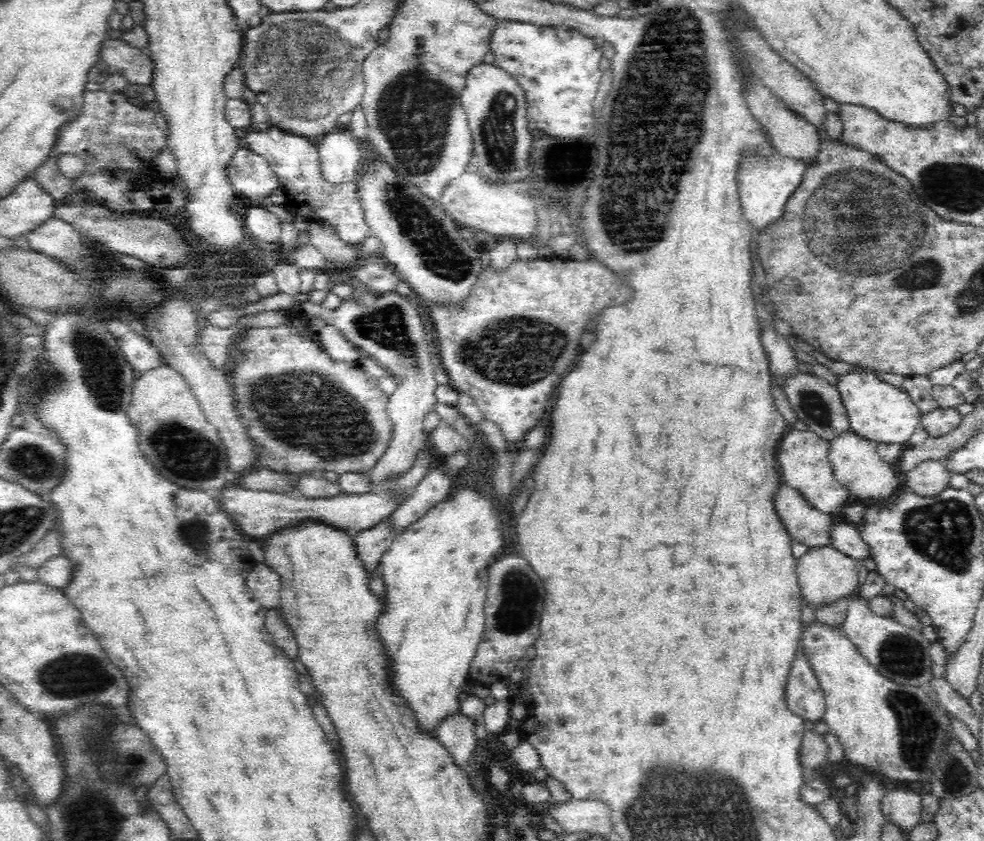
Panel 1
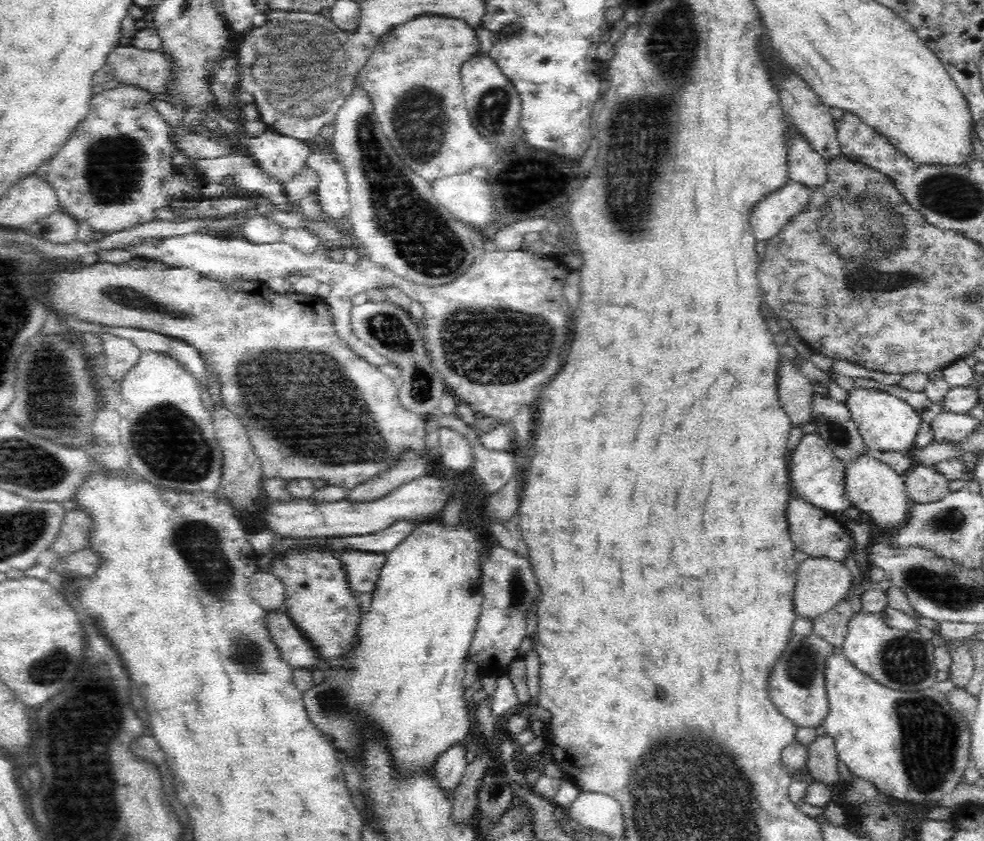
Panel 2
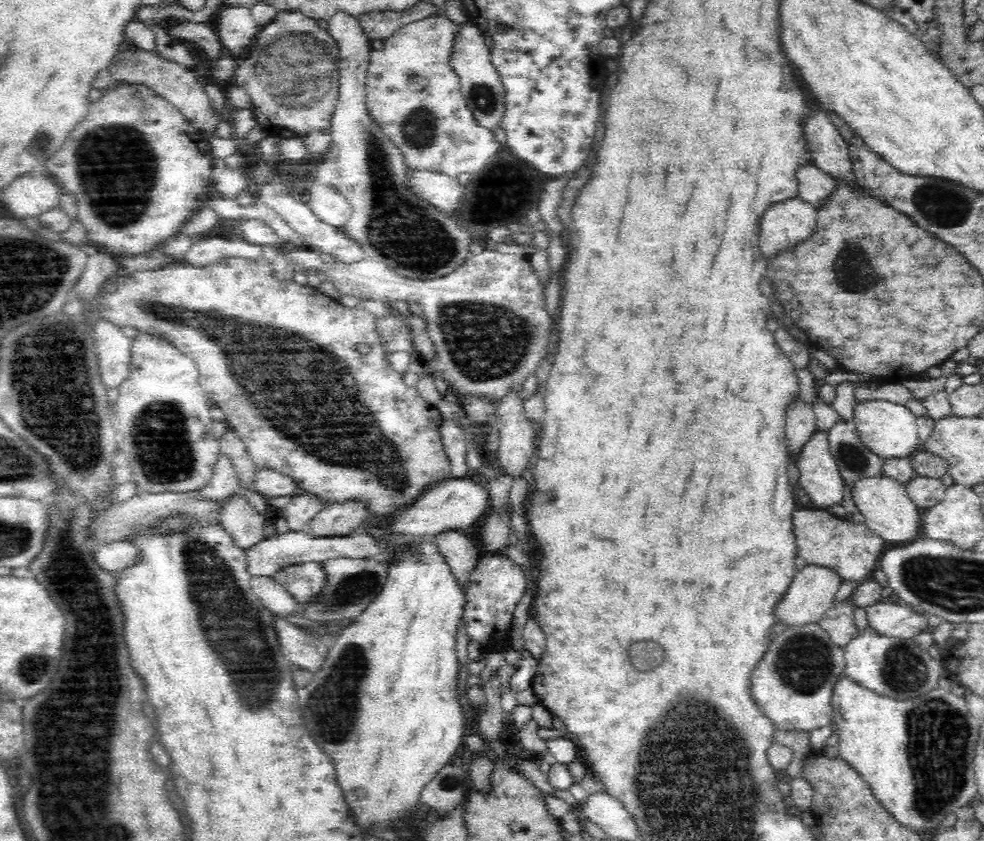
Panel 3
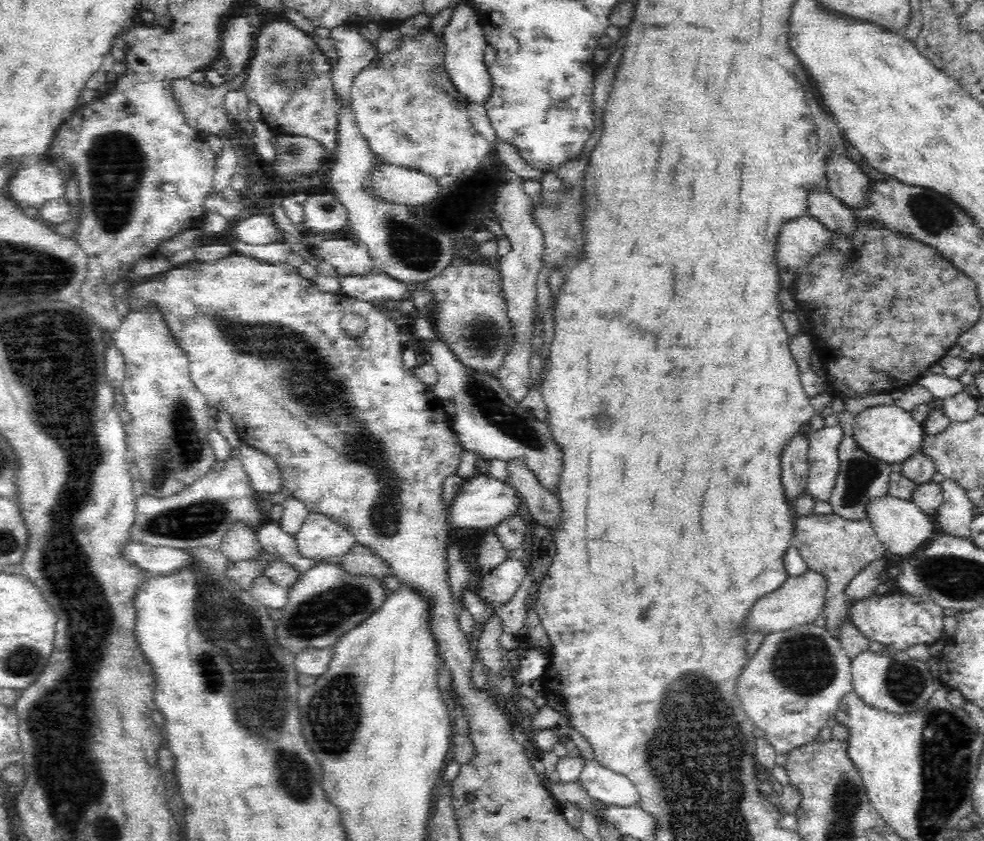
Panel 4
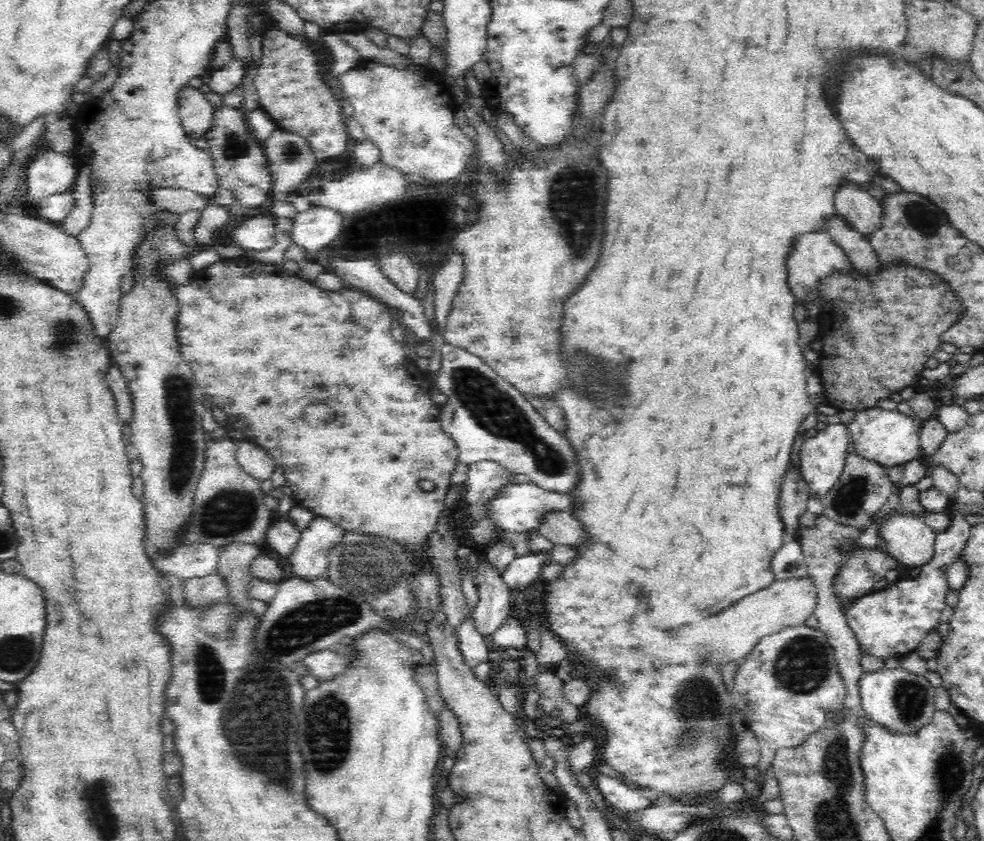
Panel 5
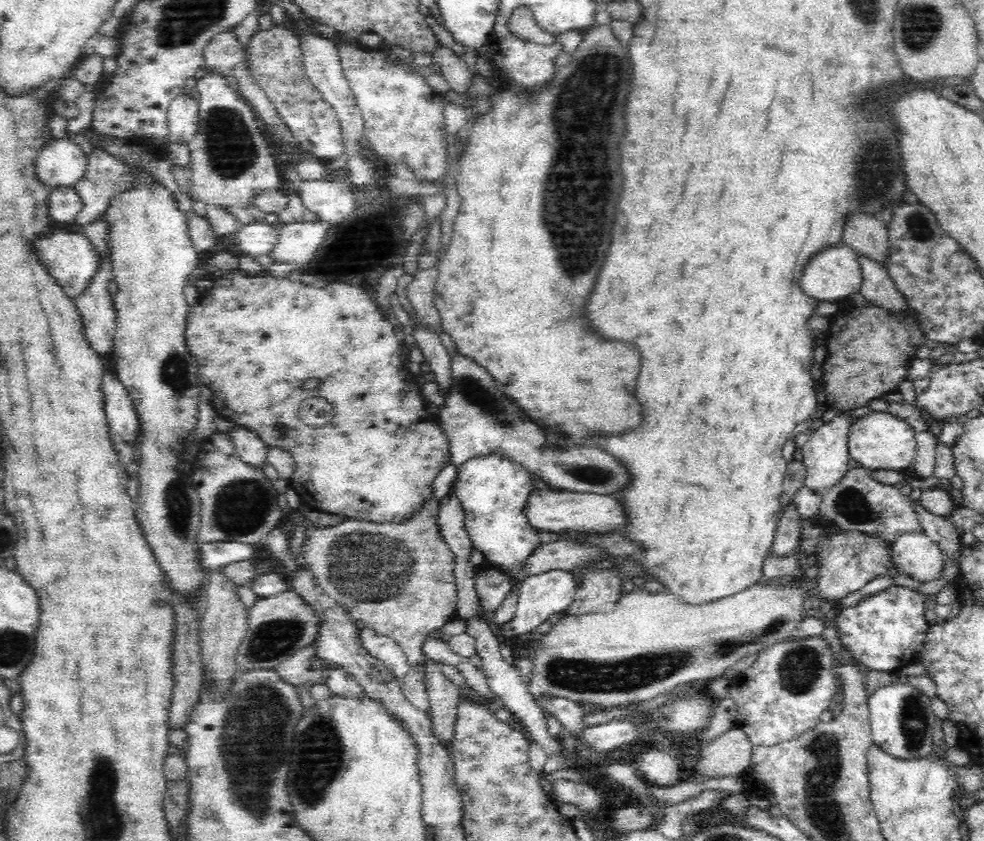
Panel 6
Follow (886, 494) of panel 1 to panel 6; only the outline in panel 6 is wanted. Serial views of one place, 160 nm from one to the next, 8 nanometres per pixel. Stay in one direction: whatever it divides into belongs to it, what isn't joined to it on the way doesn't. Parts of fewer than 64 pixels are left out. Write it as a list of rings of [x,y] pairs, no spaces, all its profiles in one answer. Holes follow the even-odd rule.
[[[908,531],[890,544],[894,572],[905,573],[921,583],[938,579],[945,554],[925,531]]]

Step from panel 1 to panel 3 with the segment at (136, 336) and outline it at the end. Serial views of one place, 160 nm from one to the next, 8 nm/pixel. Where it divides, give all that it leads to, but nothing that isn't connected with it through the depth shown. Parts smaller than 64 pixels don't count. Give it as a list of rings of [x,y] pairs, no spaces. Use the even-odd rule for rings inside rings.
[[[98,319],[92,331],[100,379],[108,389],[118,388],[128,378],[133,340],[110,321]]]

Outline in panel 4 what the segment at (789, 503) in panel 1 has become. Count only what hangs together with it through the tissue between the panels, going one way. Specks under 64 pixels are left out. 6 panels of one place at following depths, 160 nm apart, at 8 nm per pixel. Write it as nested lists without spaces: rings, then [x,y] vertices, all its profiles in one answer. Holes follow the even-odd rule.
[[[836,514],[800,516],[795,524],[792,544],[804,557],[809,570],[818,572],[828,579],[826,602],[822,613],[826,615],[826,627],[836,635],[838,626],[849,616],[846,605],[849,596],[845,593],[847,584],[876,559],[887,556],[887,548],[874,533],[868,518],[848,520]]]

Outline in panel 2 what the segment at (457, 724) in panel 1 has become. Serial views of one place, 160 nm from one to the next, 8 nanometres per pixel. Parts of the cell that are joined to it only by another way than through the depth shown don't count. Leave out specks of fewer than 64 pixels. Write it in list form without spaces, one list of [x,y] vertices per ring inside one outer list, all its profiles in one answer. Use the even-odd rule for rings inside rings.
[[[460,740],[460,742],[452,744],[446,752],[440,752],[440,756],[433,766],[435,776],[438,778],[437,781],[444,790],[454,792],[468,766],[466,761],[467,750],[464,744],[465,741]]]

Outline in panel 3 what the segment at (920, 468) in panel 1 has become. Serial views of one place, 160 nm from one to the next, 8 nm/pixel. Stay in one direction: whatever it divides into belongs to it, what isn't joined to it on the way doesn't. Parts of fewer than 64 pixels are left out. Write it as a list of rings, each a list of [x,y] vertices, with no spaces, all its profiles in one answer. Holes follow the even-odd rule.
[[[916,474],[912,481],[905,483],[905,487],[916,507],[926,510],[944,500],[947,487],[942,481]]]

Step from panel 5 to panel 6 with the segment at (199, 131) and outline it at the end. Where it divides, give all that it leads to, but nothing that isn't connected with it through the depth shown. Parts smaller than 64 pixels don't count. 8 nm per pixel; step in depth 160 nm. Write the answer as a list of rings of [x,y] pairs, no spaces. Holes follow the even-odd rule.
[[[184,92],[176,98],[168,111],[169,140],[176,144],[188,144],[199,126],[200,101]]]

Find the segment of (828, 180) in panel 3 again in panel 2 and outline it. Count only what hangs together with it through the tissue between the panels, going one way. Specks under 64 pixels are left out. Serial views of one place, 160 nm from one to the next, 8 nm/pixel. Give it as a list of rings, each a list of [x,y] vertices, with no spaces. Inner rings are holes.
[[[786,115],[786,147],[788,171],[791,180],[811,188],[822,186],[827,180],[827,159],[818,154],[805,140],[799,128]]]

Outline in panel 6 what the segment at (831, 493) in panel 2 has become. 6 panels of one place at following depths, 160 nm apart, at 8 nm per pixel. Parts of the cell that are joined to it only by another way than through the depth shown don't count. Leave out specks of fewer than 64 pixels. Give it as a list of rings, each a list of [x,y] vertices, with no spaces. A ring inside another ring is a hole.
[[[842,411],[841,415],[817,428],[802,447],[804,456],[802,462],[806,465],[807,471],[805,485],[812,490],[824,492],[849,472],[849,464],[852,460],[849,450],[849,432],[853,421],[848,412]]]

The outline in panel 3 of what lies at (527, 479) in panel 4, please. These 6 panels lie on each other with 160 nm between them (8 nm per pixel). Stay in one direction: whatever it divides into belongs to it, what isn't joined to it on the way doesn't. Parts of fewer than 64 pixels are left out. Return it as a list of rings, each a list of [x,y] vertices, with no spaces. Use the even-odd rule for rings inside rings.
[[[508,393],[497,404],[494,418],[500,434],[496,461],[502,472],[512,478],[531,467],[537,450],[538,435],[525,415],[523,404],[521,393]]]

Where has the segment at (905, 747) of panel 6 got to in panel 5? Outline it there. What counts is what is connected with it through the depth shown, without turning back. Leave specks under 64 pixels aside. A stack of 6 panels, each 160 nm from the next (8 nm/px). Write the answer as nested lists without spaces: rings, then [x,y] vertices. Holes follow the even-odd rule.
[[[901,666],[864,670],[858,680],[860,703],[866,716],[893,732],[905,732],[905,734],[915,734],[932,720],[936,711],[935,690],[936,687],[930,685],[925,675],[912,673]]]

